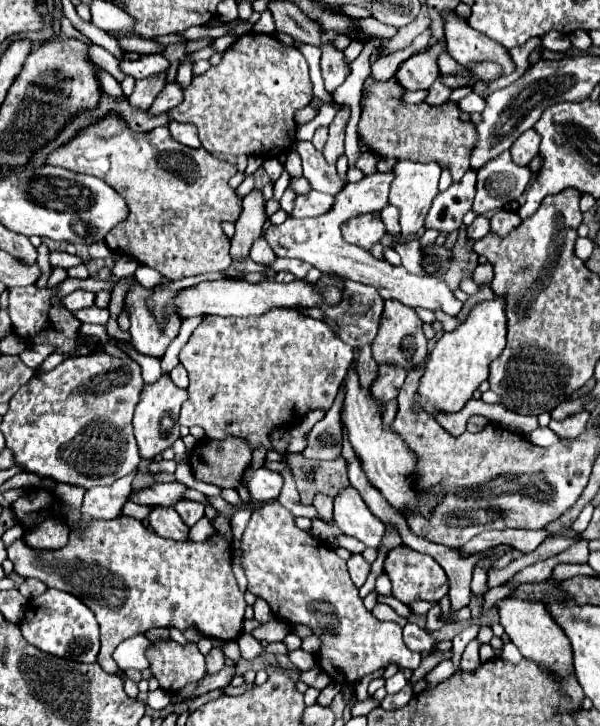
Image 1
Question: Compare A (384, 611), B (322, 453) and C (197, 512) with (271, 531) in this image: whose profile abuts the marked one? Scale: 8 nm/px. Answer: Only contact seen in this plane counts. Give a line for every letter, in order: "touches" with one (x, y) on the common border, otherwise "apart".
A: touches (385, 620)
B: apart
C: apart

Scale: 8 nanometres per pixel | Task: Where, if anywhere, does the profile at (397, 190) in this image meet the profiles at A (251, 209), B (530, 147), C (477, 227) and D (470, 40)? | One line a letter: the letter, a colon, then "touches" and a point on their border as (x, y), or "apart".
A: apart
B: apart
C: apart
D: apart

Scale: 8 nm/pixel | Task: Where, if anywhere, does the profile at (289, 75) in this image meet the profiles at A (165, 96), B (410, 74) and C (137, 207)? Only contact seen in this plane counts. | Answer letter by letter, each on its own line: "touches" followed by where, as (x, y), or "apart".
A: touches (180, 102)
B: apart
C: touches (212, 153)

